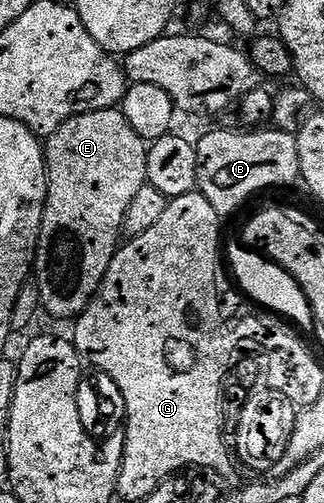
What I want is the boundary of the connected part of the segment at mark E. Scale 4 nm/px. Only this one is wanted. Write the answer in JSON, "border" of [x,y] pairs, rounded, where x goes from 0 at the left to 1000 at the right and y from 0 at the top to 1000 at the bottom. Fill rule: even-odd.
{"border":[[[324,215],[306,223],[265,223],[256,231],[228,231],[210,243],[198,243],[198,250],[185,250],[170,262],[151,264],[136,286],[142,304],[142,416],[130,427],[130,455],[117,467],[117,497],[105,505],[99,527],[99,549],[117,561],[123,592],[130,594],[127,610],[148,626],[170,628],[179,636],[219,634],[216,638],[225,638],[253,626],[253,618],[269,612],[290,586],[302,583],[302,575],[315,571],[315,557],[327,549],[333,529],[346,521],[346,513],[364,503],[370,479],[380,475],[377,453],[392,451],[395,410],[407,410],[407,394],[420,394],[420,378],[454,364],[454,296],[454,280],[429,274],[420,258],[407,258],[407,250],[364,215]]]}

